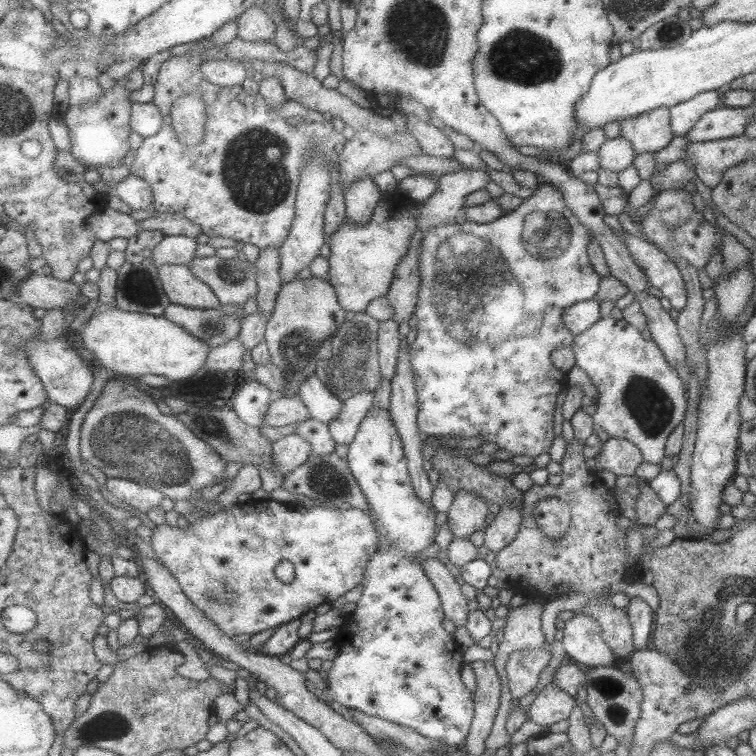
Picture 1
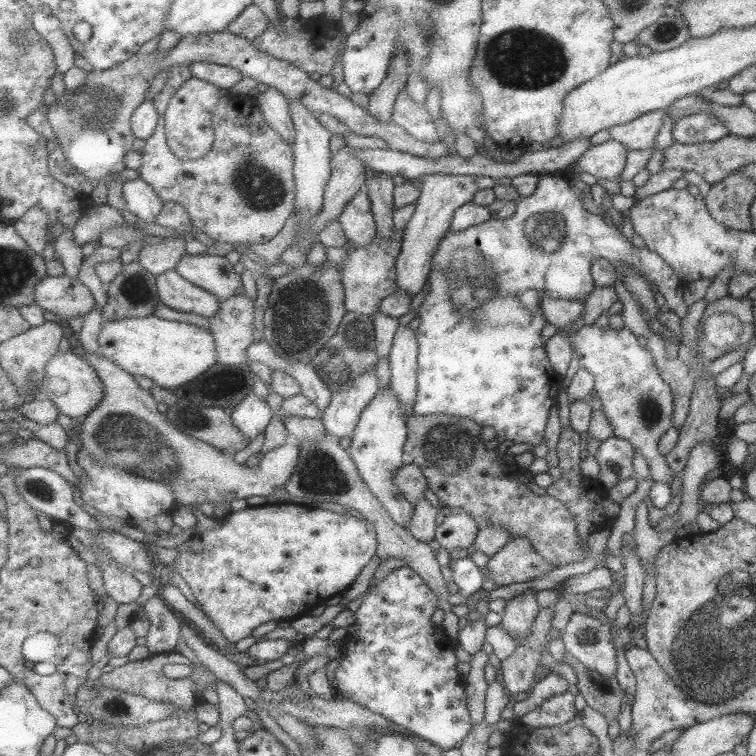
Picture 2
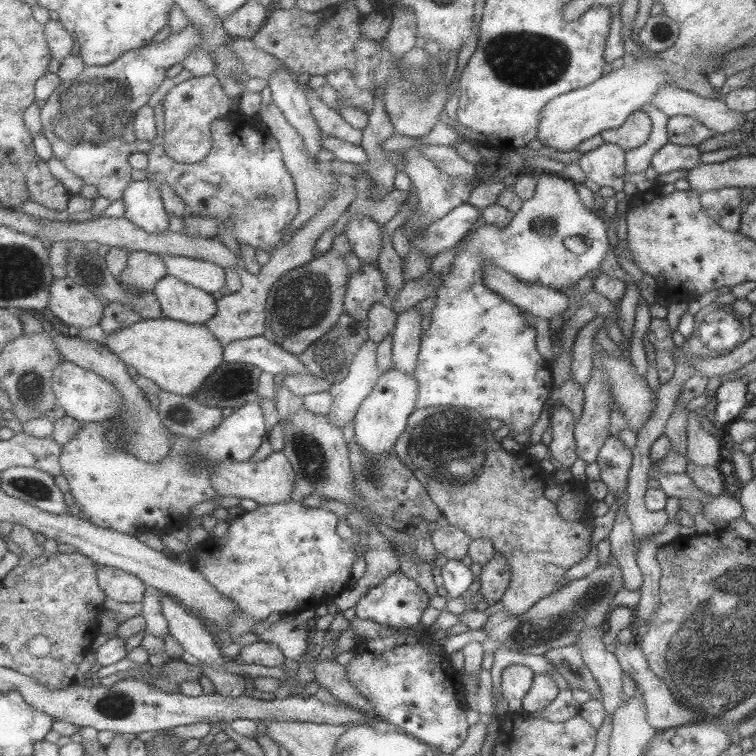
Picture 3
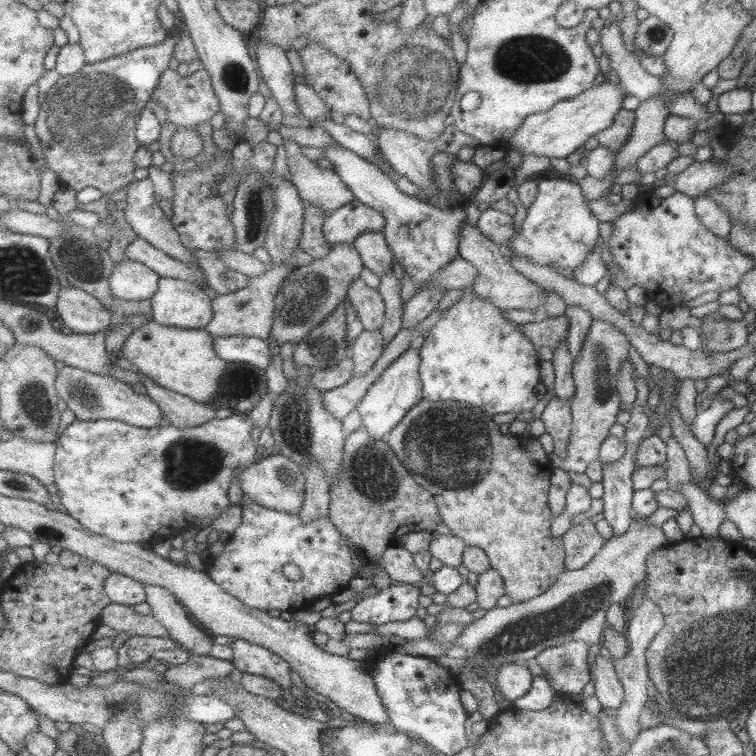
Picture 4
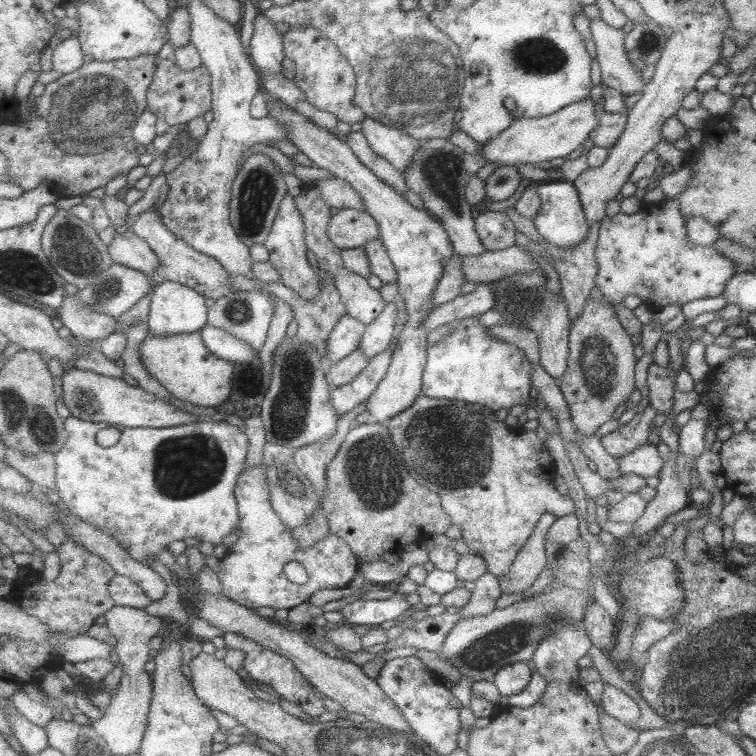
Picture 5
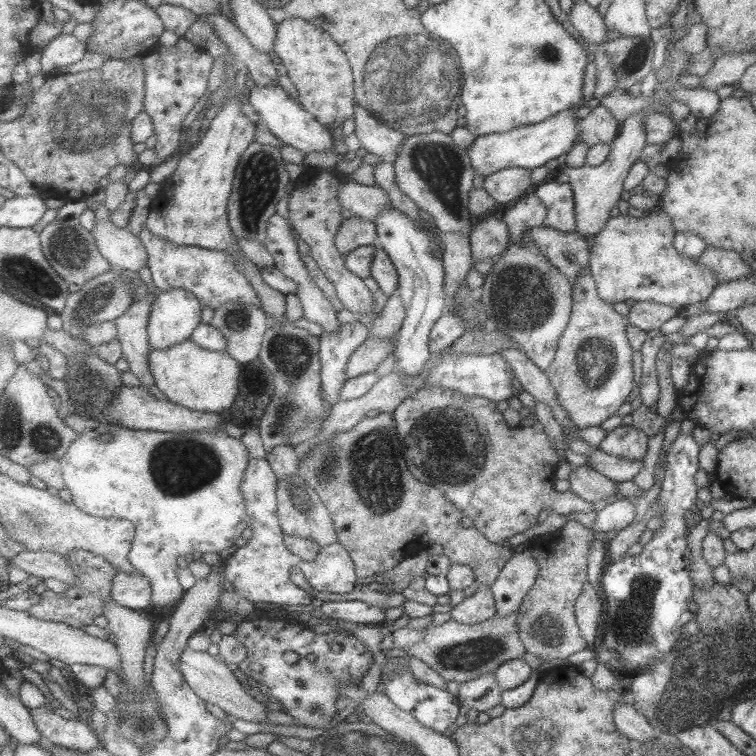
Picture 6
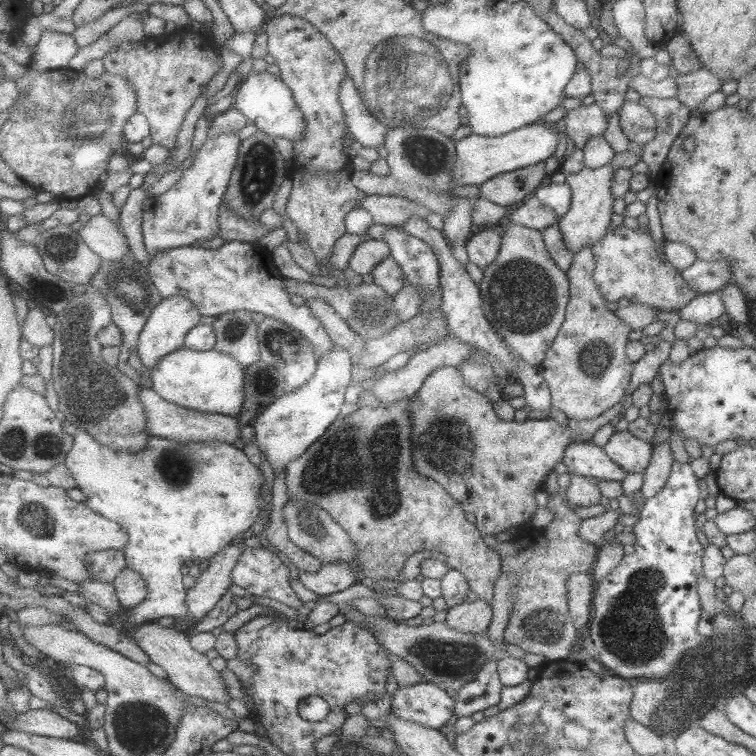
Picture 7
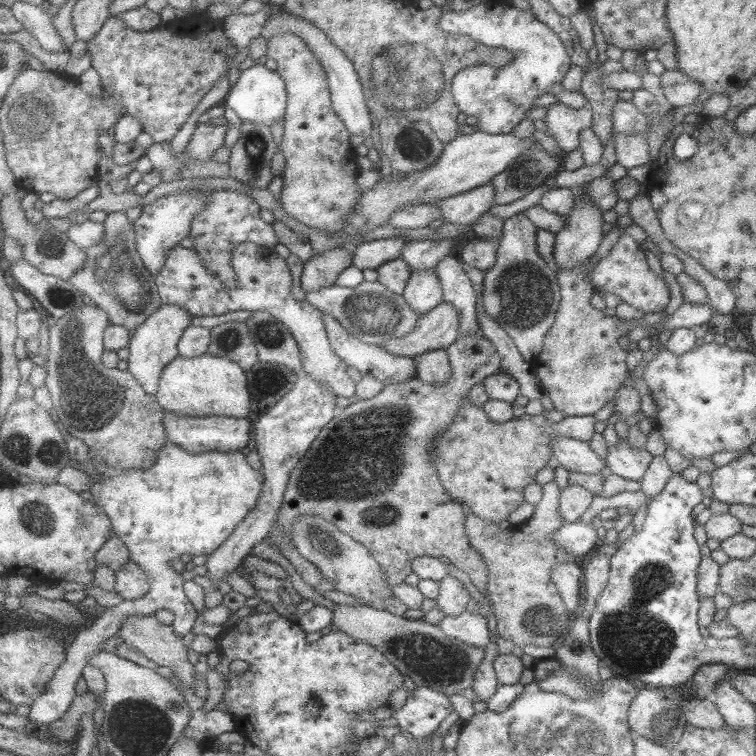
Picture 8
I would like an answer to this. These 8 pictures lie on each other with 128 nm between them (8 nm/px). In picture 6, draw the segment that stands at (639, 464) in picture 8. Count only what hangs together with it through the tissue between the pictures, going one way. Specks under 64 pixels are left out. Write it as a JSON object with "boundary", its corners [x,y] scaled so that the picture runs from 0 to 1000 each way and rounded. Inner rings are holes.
{"boundary":[[[816,562],[802,571],[790,593],[800,601],[827,606],[829,608],[849,608],[854,599],[857,577],[837,566],[836,562]]]}

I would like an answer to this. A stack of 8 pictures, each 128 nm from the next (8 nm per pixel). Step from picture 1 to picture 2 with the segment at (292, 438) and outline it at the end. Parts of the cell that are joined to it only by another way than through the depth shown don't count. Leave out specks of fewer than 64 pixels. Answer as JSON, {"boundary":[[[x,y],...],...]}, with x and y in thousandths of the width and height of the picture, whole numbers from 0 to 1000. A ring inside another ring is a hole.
{"boundary":[[[107,464],[106,468],[112,476],[119,478],[120,483],[124,483],[140,513],[140,522],[135,533],[120,548],[108,554],[106,575],[108,590],[120,598],[127,610],[136,612],[140,618],[163,618],[189,630],[189,632],[208,635],[229,643],[229,651],[233,652],[242,668],[263,668],[269,664],[276,664],[287,669],[288,667],[298,667],[300,661],[311,668],[317,668],[323,660],[332,659],[332,656],[351,656],[357,660],[360,653],[364,653],[364,648],[377,648],[377,643],[385,636],[396,614],[394,583],[386,582],[377,590],[352,598],[344,611],[335,618],[327,616],[324,612],[311,612],[308,601],[300,601],[283,587],[242,571],[242,567],[221,553],[220,546],[210,545],[208,542],[209,529],[205,529],[202,520],[197,519],[198,515],[187,513],[184,505],[172,492],[144,476],[132,464],[124,468]]]}

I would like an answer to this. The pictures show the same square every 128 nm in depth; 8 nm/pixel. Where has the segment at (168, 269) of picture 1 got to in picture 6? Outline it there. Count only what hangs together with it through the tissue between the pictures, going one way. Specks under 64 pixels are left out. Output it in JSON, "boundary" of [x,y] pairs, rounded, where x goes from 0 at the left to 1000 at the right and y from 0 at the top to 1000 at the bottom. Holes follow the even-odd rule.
{"boundary":[[[245,381],[212,386],[197,427],[201,462],[221,462],[251,450],[266,429],[267,398]]]}

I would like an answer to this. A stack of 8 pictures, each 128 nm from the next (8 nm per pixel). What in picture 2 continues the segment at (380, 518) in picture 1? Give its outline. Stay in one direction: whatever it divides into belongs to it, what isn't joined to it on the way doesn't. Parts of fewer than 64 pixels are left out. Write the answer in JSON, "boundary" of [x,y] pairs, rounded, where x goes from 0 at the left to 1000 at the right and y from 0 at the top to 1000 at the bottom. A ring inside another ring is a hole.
{"boundary":[[[519,508],[503,515],[480,544],[472,566],[464,577],[462,591],[462,598],[464,603],[468,603],[485,644],[500,656],[520,688],[533,701],[541,696],[541,688],[548,677],[546,668],[532,657],[532,652],[526,651],[528,647],[522,642],[522,628],[526,626],[528,618],[537,610],[533,601],[533,590],[538,577],[537,554],[529,536],[528,522],[522,519]],[[536,750],[519,754],[495,774],[471,808],[476,832],[456,847],[442,906],[450,925],[509,947],[556,975],[561,983],[575,984],[587,992],[607,991],[626,959],[618,940],[614,905],[602,886],[604,870],[594,854],[589,857],[589,839],[567,823],[567,815],[578,804],[575,787],[553,758]]]}

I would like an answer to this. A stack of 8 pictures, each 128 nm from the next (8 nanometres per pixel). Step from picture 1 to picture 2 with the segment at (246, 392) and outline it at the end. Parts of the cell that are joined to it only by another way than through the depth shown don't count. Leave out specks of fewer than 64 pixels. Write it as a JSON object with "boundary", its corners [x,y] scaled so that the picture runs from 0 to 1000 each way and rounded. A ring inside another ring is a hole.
{"boundary":[[[336,519],[306,541],[306,546],[310,560],[328,582],[337,582],[343,574],[351,573],[362,553],[356,534]]]}

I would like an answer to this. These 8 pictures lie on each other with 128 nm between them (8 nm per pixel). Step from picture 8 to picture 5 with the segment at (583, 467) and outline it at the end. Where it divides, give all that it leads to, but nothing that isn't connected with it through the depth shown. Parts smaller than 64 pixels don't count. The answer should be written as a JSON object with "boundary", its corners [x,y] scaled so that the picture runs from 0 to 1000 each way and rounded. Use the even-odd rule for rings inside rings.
{"boundary":[[[854,585],[851,590],[815,606],[816,622],[827,627],[844,627],[853,631],[869,631],[876,618],[868,590]]]}

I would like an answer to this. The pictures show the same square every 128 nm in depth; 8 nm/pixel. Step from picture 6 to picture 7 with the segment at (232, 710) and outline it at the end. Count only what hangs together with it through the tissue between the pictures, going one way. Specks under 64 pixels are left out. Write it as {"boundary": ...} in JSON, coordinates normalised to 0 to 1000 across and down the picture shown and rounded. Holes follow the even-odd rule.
{"boundary":[[[206,823],[177,828],[171,840],[200,869],[202,877],[213,881],[222,893],[222,899],[249,921],[258,921],[272,927],[302,931],[306,921],[295,905],[291,889],[276,881],[276,870],[255,857],[250,840],[231,828],[218,829]]]}

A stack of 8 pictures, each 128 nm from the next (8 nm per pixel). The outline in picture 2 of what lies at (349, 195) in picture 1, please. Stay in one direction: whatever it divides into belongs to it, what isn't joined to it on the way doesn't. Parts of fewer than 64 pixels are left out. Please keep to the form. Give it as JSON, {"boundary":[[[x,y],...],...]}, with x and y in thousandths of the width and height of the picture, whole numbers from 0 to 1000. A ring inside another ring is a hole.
{"boundary":[[[487,254],[467,262],[450,287],[451,298],[464,321],[485,327],[500,312],[500,298],[495,288],[493,267]]]}

